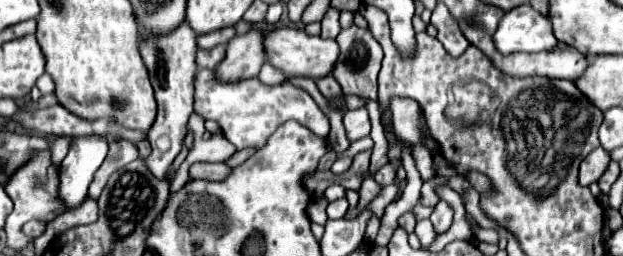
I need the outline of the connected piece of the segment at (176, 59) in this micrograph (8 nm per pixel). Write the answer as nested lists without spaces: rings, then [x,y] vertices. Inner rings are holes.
[[[184,21],[174,31],[166,35],[152,35],[140,43],[140,55],[150,73],[150,81],[156,93],[158,117],[148,131],[148,141],[152,145],[152,155],[146,159],[146,165],[156,173],[156,177],[166,177],[174,157],[178,155],[182,141],[188,133],[188,117],[192,115],[194,105],[194,75],[196,75],[196,33]]]

